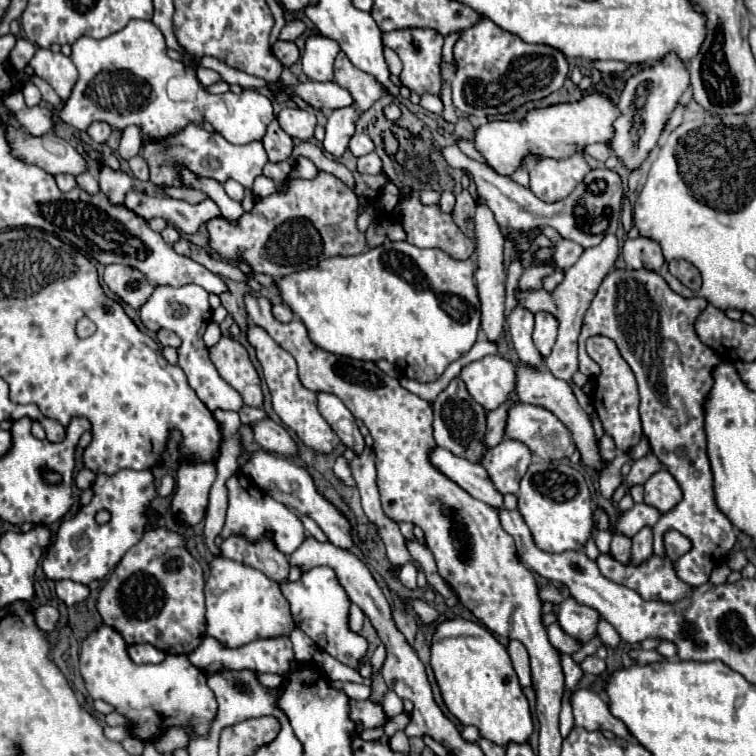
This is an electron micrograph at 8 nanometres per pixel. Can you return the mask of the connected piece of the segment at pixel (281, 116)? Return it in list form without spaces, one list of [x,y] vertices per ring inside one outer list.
[[[283,107],[277,113],[277,121],[289,137],[297,137],[301,141],[313,139],[313,131],[317,125],[313,111],[299,109],[299,107]]]

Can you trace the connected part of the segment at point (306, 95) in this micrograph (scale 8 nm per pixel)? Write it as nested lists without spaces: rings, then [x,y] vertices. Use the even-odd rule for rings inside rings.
[[[305,81],[305,83],[297,83],[297,85],[281,85],[273,91],[273,95],[275,95],[277,103],[291,101],[291,97],[297,95],[305,103],[309,103],[311,107],[321,109],[325,113],[331,113],[333,109],[339,109],[339,107],[345,107],[345,105],[353,103],[349,93],[345,93],[345,89],[341,89],[333,81],[329,81],[329,83]]]

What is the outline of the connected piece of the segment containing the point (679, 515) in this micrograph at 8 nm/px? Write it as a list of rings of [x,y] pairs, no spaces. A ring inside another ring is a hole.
[[[613,269],[599,285],[591,307],[583,317],[579,335],[581,373],[591,379],[599,375],[599,367],[585,351],[585,341],[593,335],[607,335],[617,343],[623,359],[637,377],[643,435],[649,439],[651,451],[677,479],[683,491],[683,499],[653,527],[653,553],[663,557],[663,535],[669,529],[677,529],[689,537],[693,541],[693,549],[677,559],[675,569],[677,575],[693,587],[707,583],[713,567],[719,559],[725,559],[735,545],[731,521],[717,509],[715,497],[711,495],[711,469],[705,451],[705,399],[713,387],[713,369],[721,363],[719,355],[711,347],[703,345],[693,329],[697,315],[705,307],[707,301],[701,297],[687,299],[677,295],[655,271]]]

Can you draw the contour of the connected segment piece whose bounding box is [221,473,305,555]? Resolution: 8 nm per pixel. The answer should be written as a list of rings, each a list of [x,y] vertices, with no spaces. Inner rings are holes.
[[[241,473],[231,475],[225,481],[225,487],[227,487],[229,507],[227,507],[227,521],[225,521],[225,527],[221,531],[221,539],[241,533],[249,541],[257,541],[257,539],[263,537],[263,533],[271,531],[277,549],[281,549],[285,555],[291,555],[305,541],[305,527],[303,527],[301,519],[295,515],[295,511],[289,509],[287,505],[275,501],[267,493],[263,493],[245,475],[241,475]]]

